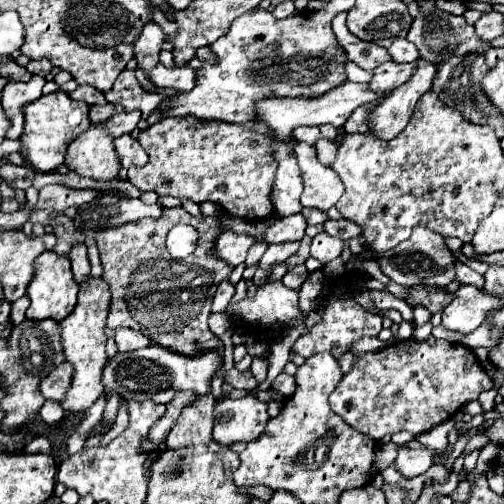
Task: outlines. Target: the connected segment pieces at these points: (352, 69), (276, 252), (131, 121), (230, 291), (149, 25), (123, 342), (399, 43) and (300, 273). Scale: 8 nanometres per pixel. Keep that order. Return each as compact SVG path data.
M344 62L344 64L346 64L346 78L348 80L352 80L352 82L368 82L372 78L372 72L362 70L354 62Z
M299 241L270 244L268 250L264 252L264 256L260 258L258 268L260 268L260 270L270 270L274 264L288 260L288 258L298 250L298 246L300 246Z
M132 110L132 112L120 112L120 114L114 114L110 120L108 120L108 132L116 138L116 136L122 136L122 134L128 134L136 128L140 120L140 110Z
M230 280L220 282L220 286L214 294L214 300L212 300L212 312L224 312L226 306L230 304L232 296L234 296L234 284Z
M156 20L146 22L146 26L142 28L142 34L138 38L138 42L134 44L134 56L138 60L138 66L146 72L150 68L154 68L158 64L158 54L162 50L162 44L166 40L166 34L162 30L162 26Z
M116 328L114 340L116 340L116 346L118 346L120 352L136 350L136 348L142 348L142 346L150 344L150 340L142 332L136 332L132 328Z
M394 38L394 42L388 48L388 54L392 56L392 62L398 62L398 64L416 62L416 58L420 58L416 46L412 42L402 40L402 38Z
M304 264L294 266L294 268L288 270L288 274L282 278L282 282L284 282L288 288L296 288L296 290L300 290L302 282L306 280L306 272L308 272L308 270L306 270Z

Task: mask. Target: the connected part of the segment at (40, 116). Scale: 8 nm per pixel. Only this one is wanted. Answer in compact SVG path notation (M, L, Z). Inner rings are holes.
M52 92L48 96L38 98L24 106L24 132L22 132L22 154L30 162L36 172L54 172L58 166L64 164L68 144L86 128L90 126L88 120L88 104L72 100L66 92Z

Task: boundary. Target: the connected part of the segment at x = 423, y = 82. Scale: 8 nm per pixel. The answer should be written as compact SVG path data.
M420 58L416 66L416 74L412 74L412 78L404 82L404 86L398 86L396 90L392 90L376 106L376 110L370 116L370 130L378 138L398 136L410 122L410 116L420 96L432 88L434 76L436 76L436 64Z

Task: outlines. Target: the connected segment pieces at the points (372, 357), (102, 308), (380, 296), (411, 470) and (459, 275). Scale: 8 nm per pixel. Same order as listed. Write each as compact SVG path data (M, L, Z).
M410 338L398 344L390 344L378 352L358 354L354 368L344 374L338 388L330 394L329 404L336 414L350 422L356 430L374 440L380 440L382 436L400 430L408 430L412 434L428 432L434 426L450 420L466 402L476 400L482 390L490 390L492 386L492 378L486 374L470 348L460 344L450 346L450 342L446 340L436 340L436 344L430 346L428 342L416 342L414 338Z
M90 278L86 286L78 292L78 304L74 312L60 322L60 344L64 350L66 360L72 364L72 382L66 390L64 400L60 400L60 406L66 412L82 412L88 410L100 394L104 394L104 386L100 382L102 368L106 364L106 316L110 306L110 290L108 284L102 278Z
M374 290L370 296L372 296L372 300L376 302L376 306L378 306L380 310L390 310L390 308L394 308L394 310L398 310L398 312L402 314L402 318L404 318L406 322L410 322L410 324L414 322L412 308L410 308L404 300L392 296L390 292L378 292L378 290Z
M400 448L396 456L396 468L404 478L416 478L424 474L432 466L432 450L428 448L418 448L418 450L408 450Z
M460 260L454 262L454 268L456 268L456 280L458 280L460 284L472 284L472 286L476 286L476 288L482 288L482 286L484 286L484 276L478 274L478 272L474 272L474 270L470 270L470 268L468 268L466 264L462 264Z

